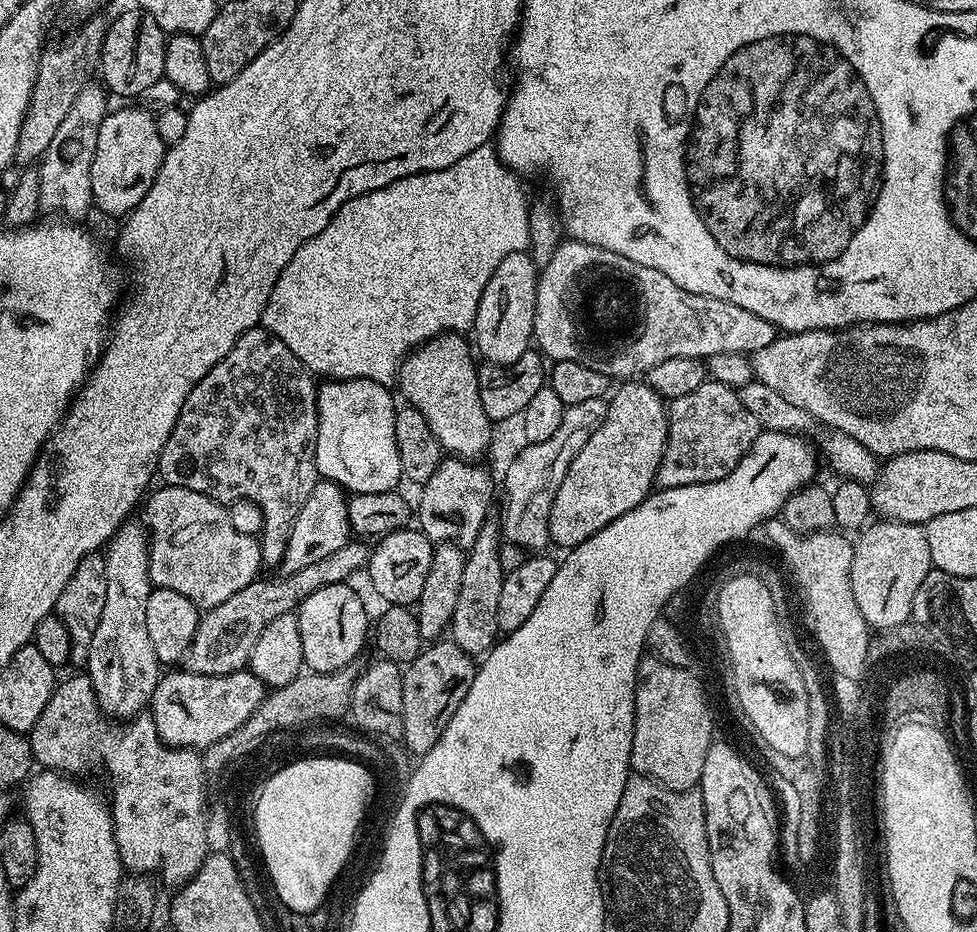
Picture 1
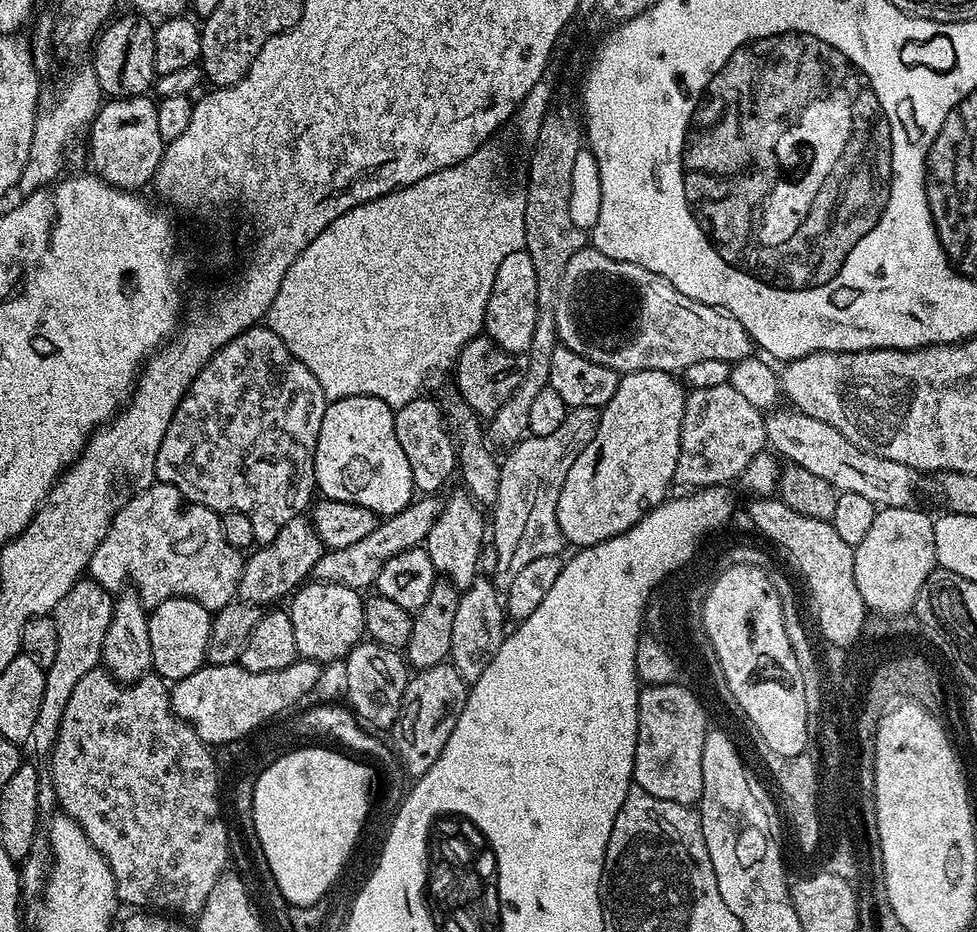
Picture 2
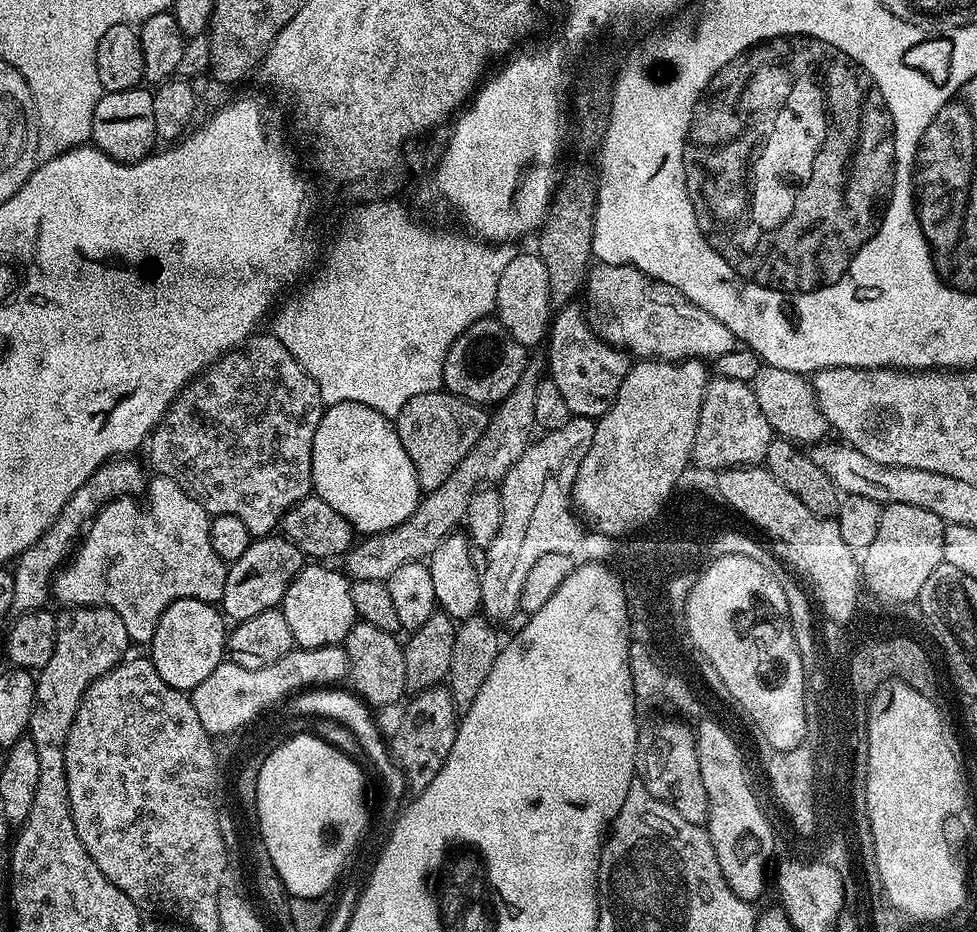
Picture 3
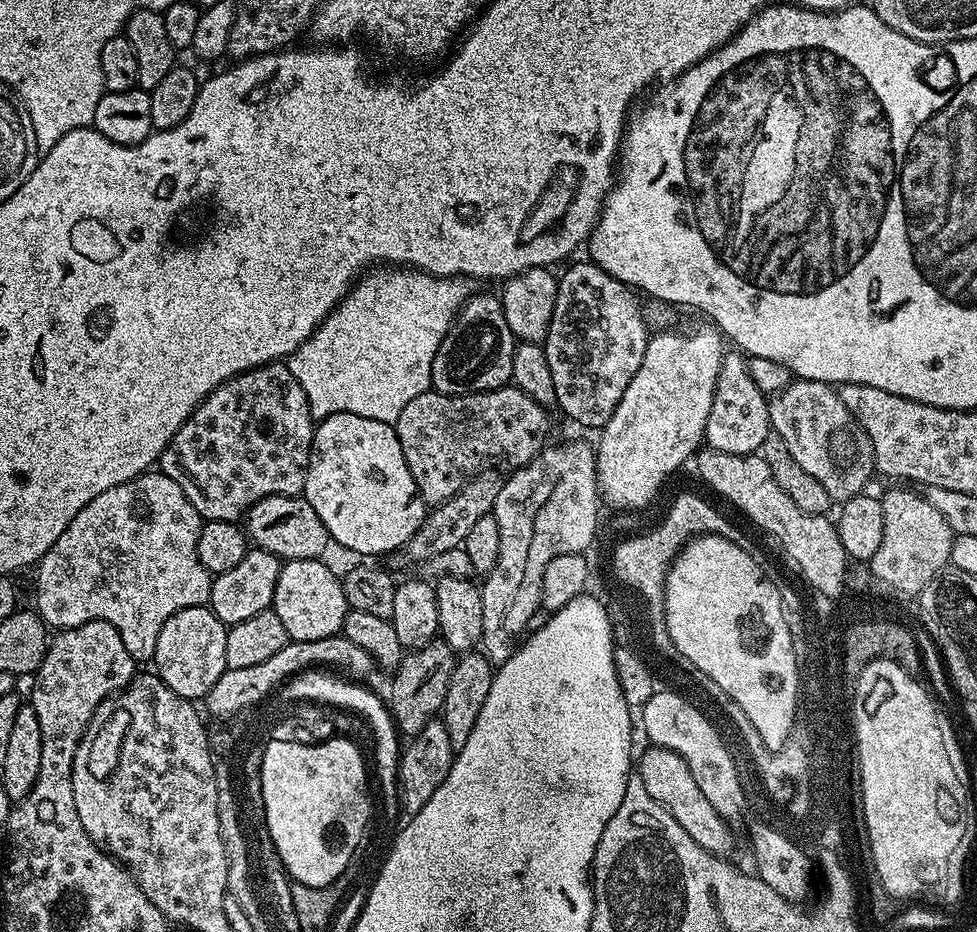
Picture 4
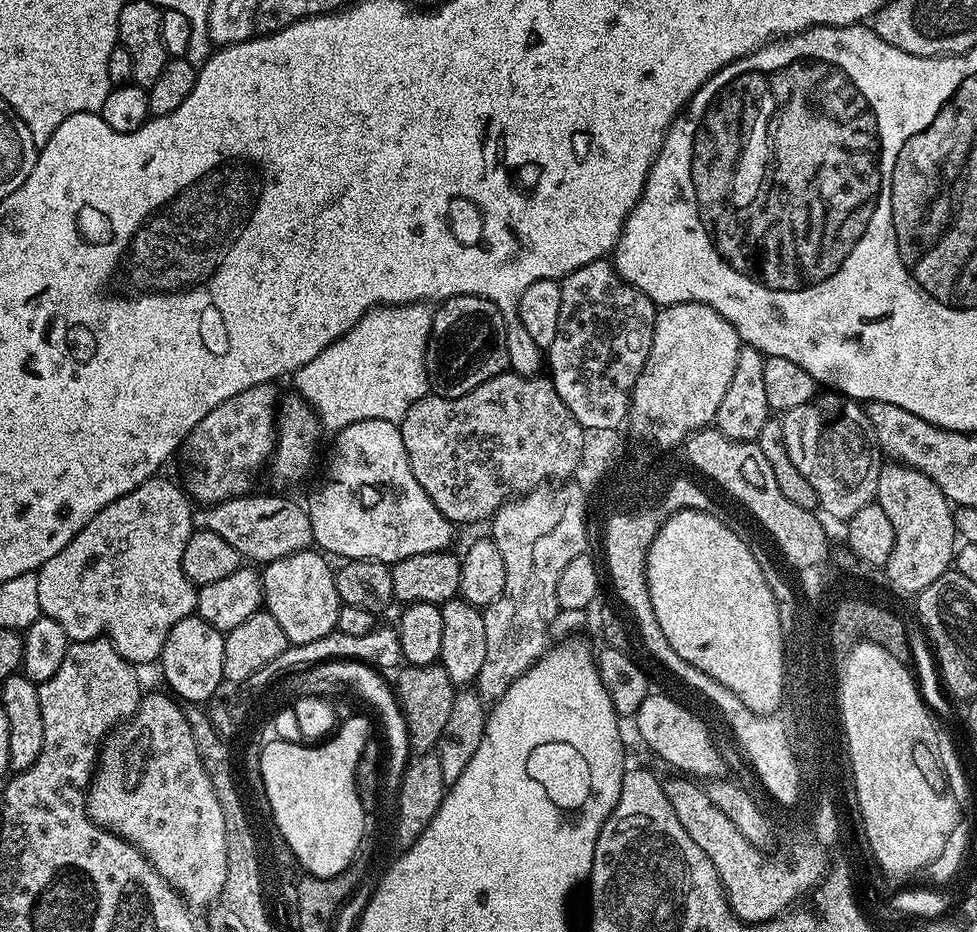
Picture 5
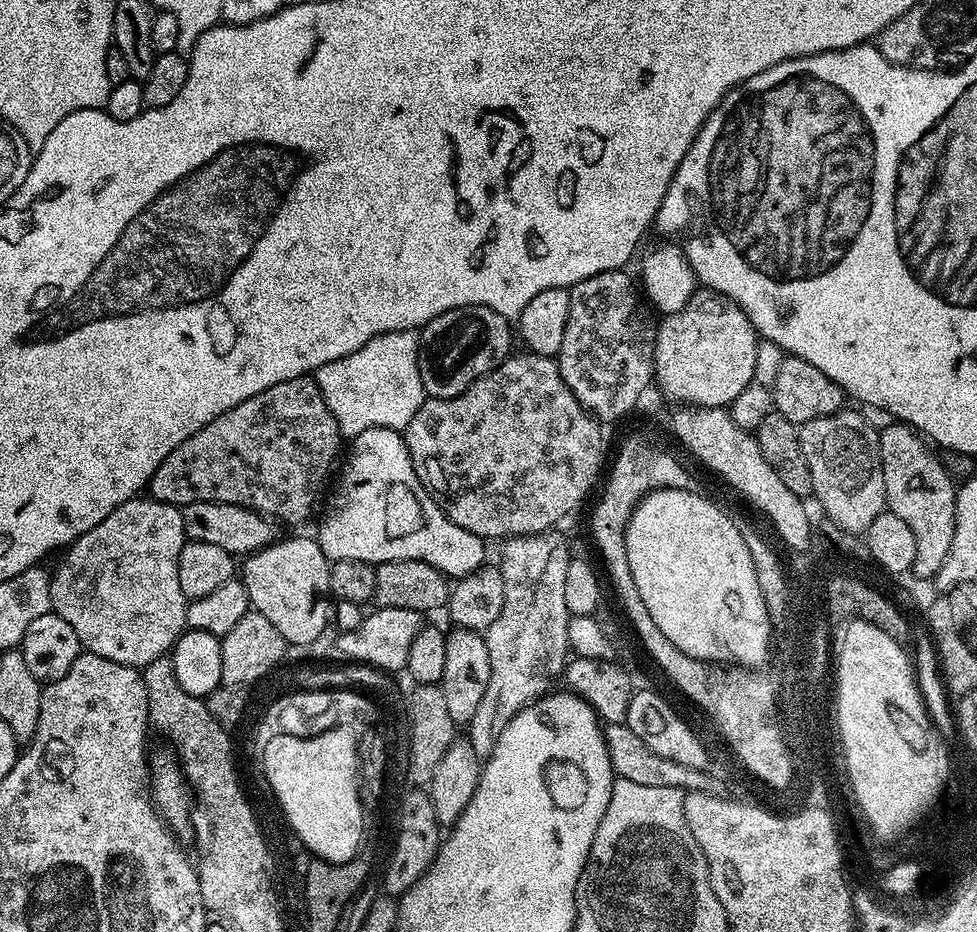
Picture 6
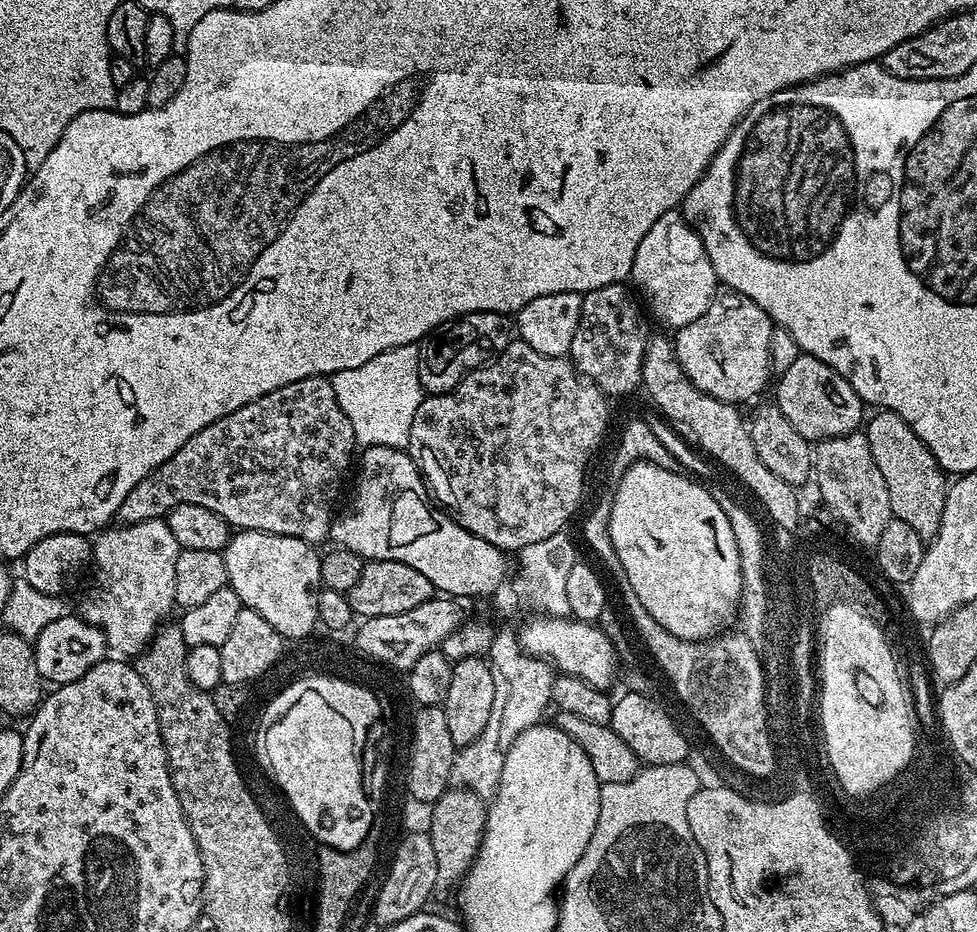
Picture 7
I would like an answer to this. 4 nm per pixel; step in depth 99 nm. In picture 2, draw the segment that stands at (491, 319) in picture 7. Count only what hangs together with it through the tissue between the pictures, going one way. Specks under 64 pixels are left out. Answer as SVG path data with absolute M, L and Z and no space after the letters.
M487 334L475 336L466 342L463 350L456 355L454 369L456 368L456 388L461 400L465 400L472 407L476 415L481 418L491 418L502 410L506 398L518 390L518 382L522 382L525 357L523 355L507 352L497 346Z

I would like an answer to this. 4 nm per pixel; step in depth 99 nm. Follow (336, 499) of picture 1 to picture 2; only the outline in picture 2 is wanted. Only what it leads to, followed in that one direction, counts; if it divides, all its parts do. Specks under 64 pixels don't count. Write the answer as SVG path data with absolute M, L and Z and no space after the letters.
M307 515L290 518L290 522L286 522L286 526L278 530L278 538L274 538L274 542L259 545L251 553L253 556L249 555L245 559L244 569L236 587L239 599L245 604L272 606L280 602L283 596L284 599L291 597L292 593L311 577L314 562L318 562L318 558L325 551L324 544L318 538Z

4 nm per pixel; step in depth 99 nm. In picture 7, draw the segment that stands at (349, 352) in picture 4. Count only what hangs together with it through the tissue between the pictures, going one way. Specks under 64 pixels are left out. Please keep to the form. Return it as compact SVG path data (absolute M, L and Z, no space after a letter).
M419 343L398 346L370 358L366 366L332 373L330 379L334 386L334 398L338 398L342 414L346 414L346 418L350 418L350 426L354 426L357 445L407 449L410 426L414 426L414 413L426 395L418 378L419 353Z

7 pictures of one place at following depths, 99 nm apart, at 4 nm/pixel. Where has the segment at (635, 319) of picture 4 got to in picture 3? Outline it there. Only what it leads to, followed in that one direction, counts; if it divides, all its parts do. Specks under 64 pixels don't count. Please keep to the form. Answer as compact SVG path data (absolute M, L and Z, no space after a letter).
M571 302L555 313L546 337L546 368L554 386L562 393L572 416L599 418L614 402L630 367L629 353L607 344L588 325L586 312L579 303Z

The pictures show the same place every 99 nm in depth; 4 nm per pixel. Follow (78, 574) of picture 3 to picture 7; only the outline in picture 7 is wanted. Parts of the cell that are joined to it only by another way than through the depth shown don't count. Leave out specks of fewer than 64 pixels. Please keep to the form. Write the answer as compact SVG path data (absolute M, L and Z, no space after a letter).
M164 518L112 527L105 527L91 545L92 585L80 600L78 616L104 632L107 647L117 657L135 658L177 607L174 566L181 548Z

